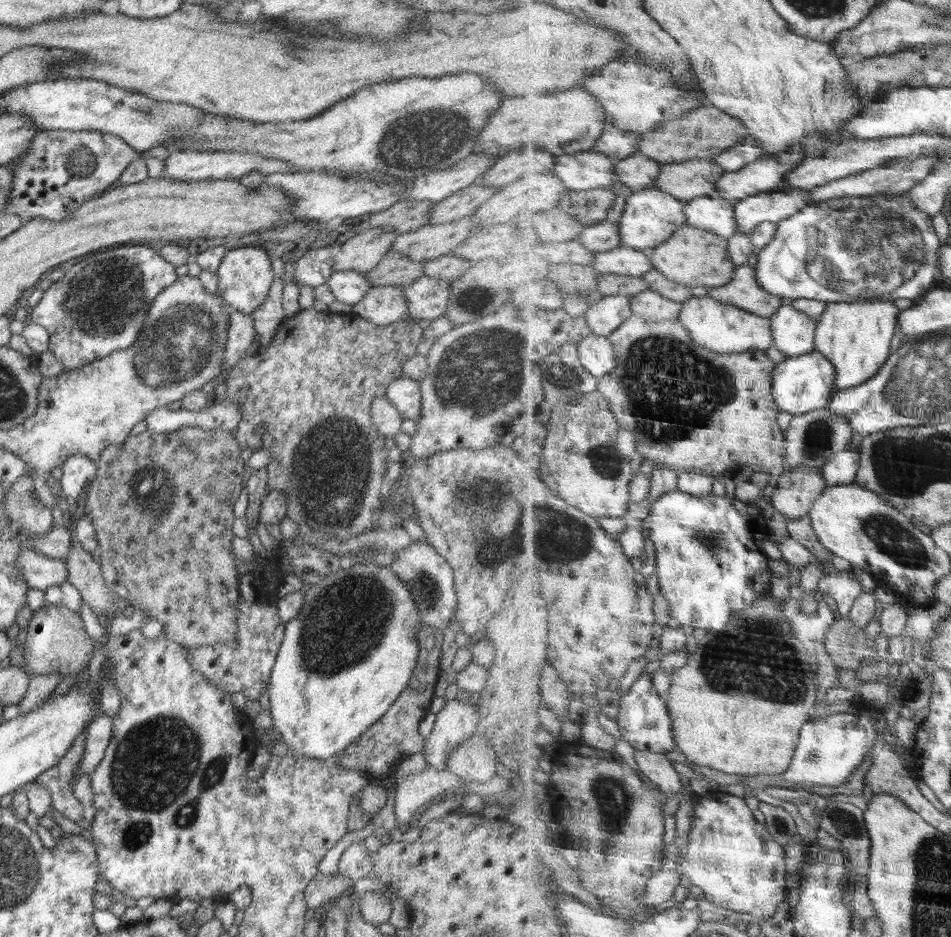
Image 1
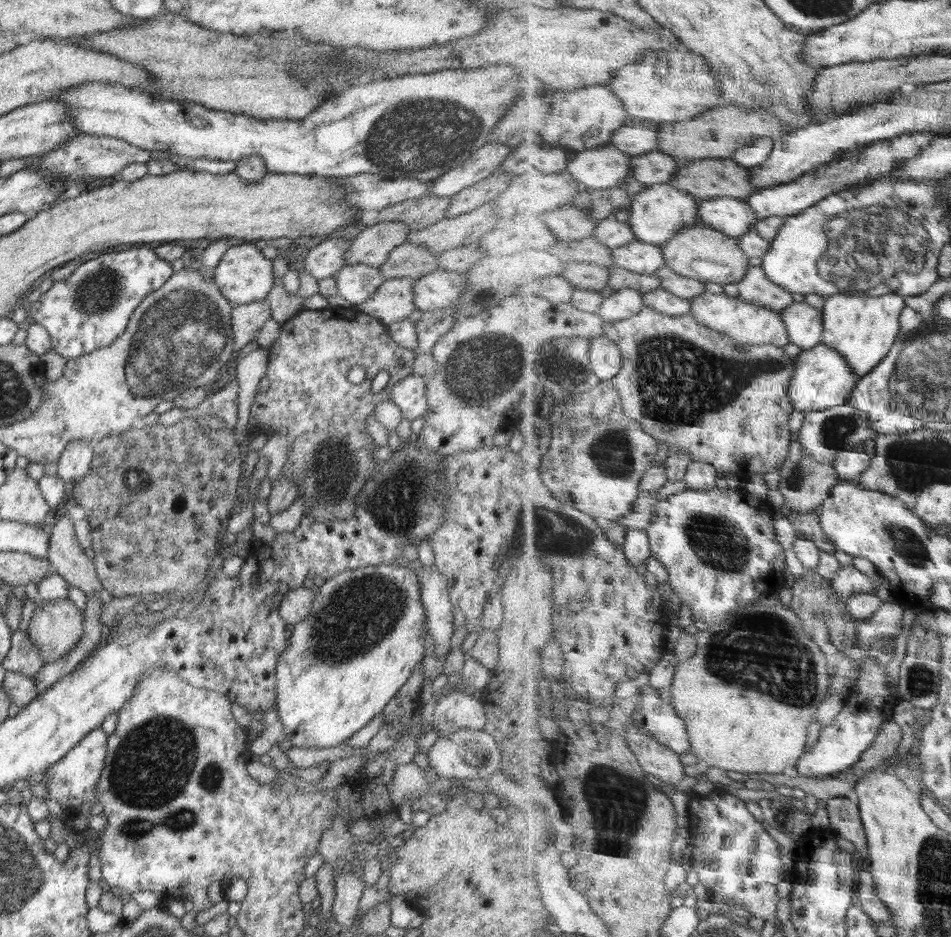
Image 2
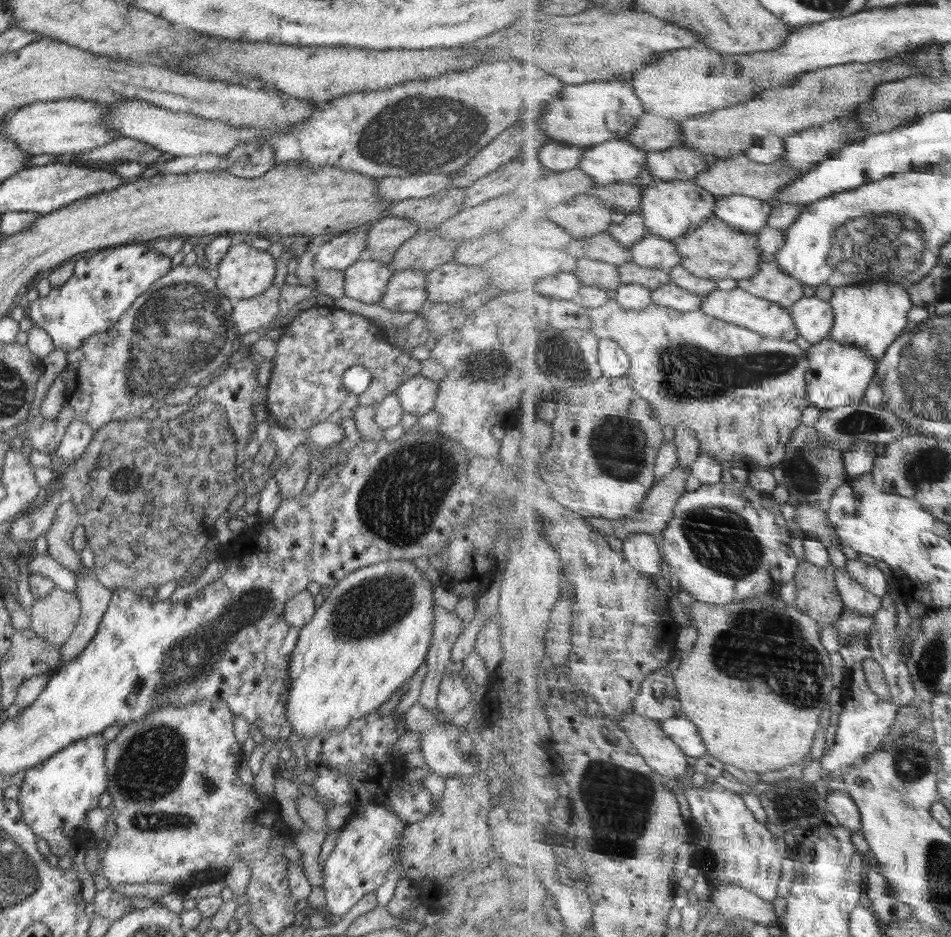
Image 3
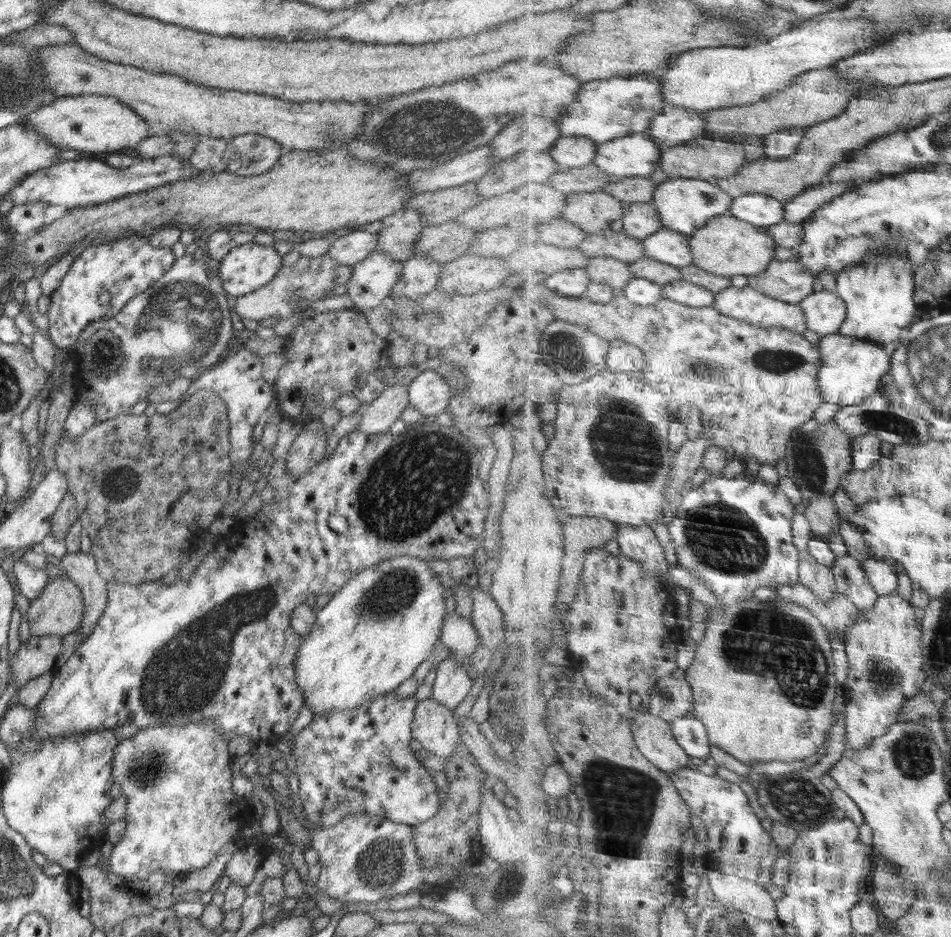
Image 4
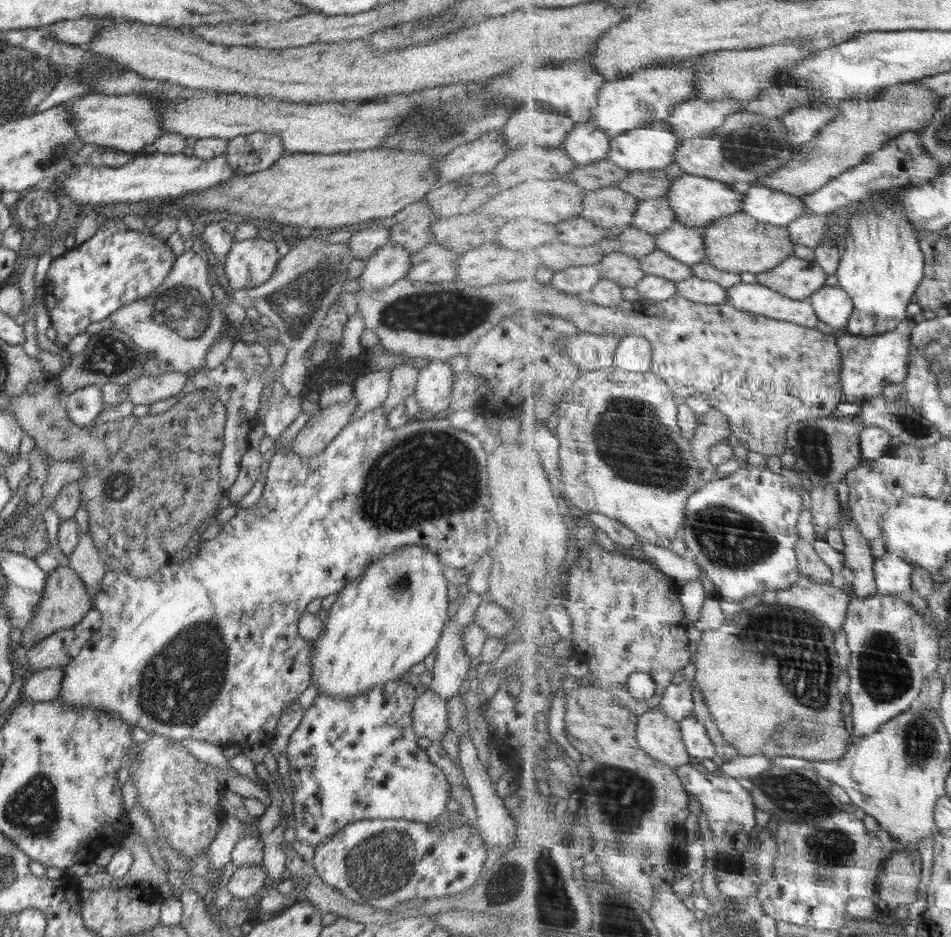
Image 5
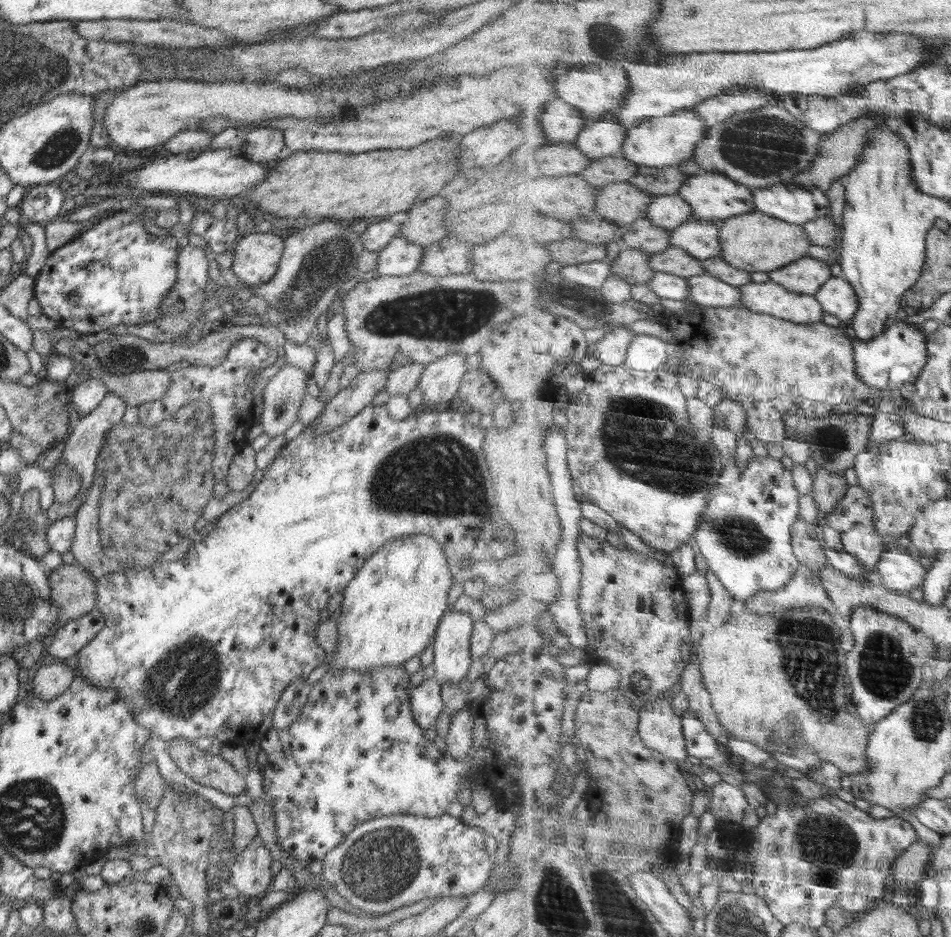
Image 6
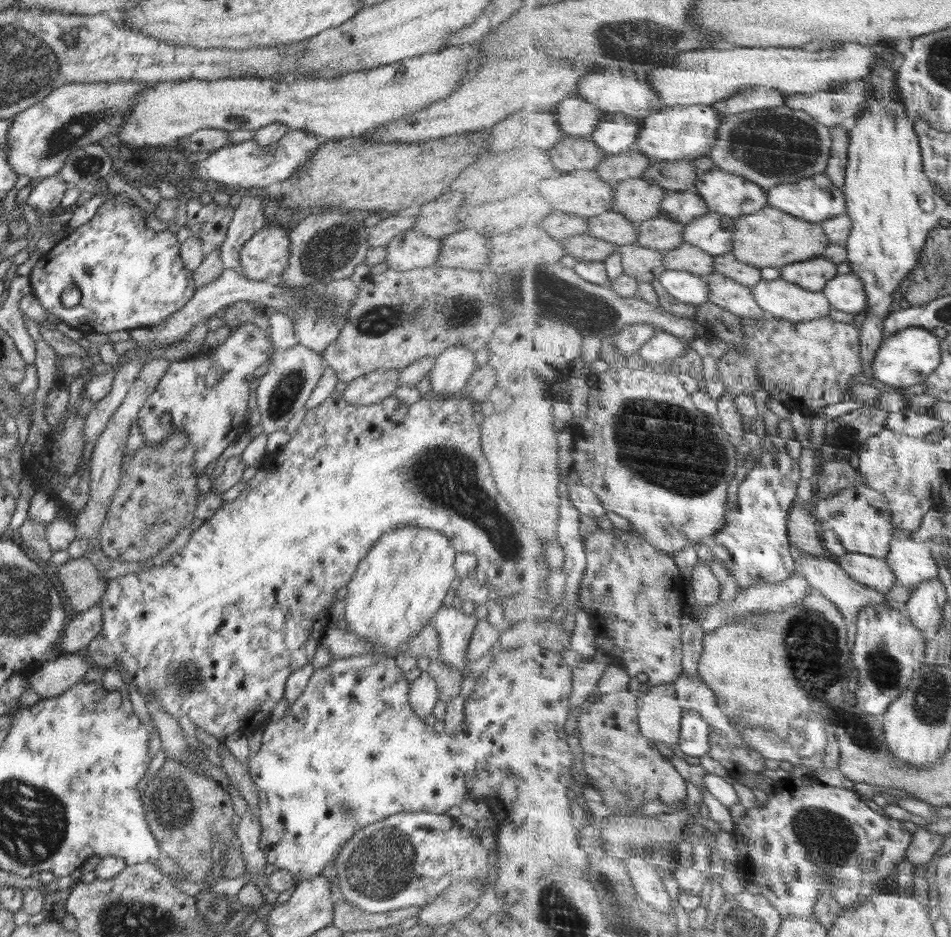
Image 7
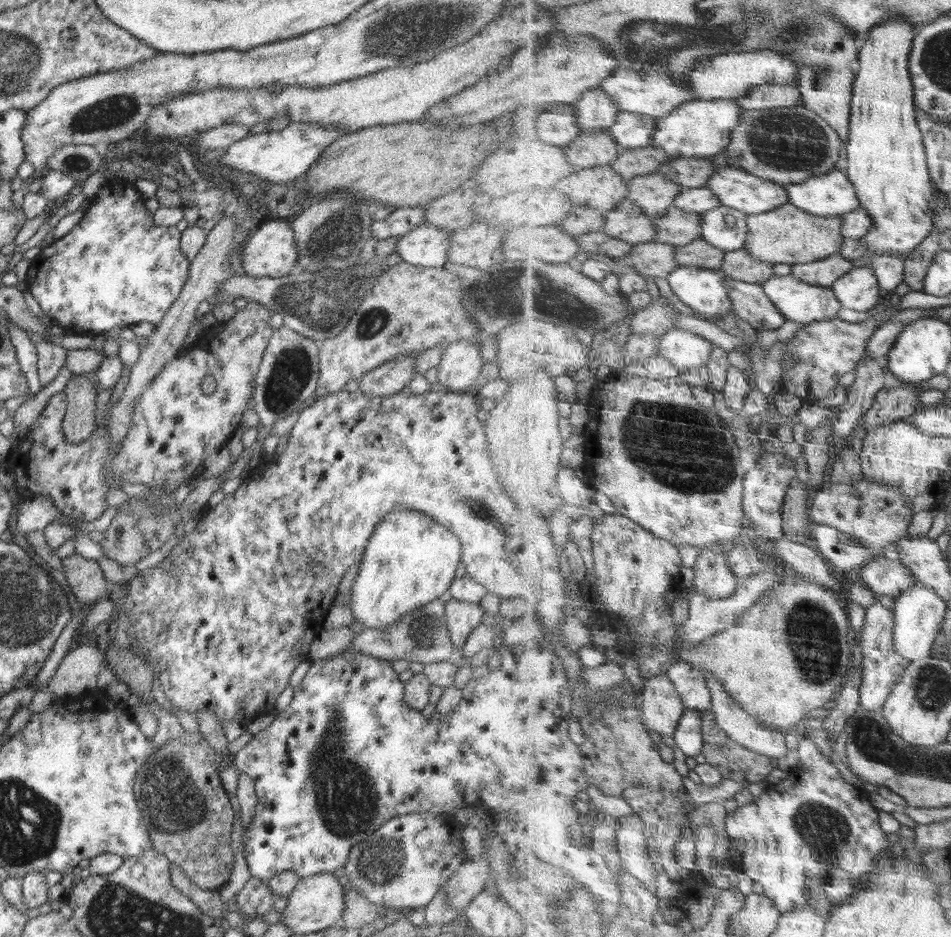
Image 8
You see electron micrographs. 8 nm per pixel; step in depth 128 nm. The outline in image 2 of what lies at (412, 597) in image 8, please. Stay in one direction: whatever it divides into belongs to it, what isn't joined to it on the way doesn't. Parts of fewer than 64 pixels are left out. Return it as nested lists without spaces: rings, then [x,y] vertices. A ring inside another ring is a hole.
[[[393,563],[340,572],[315,593],[309,614],[291,630],[290,643],[276,665],[275,709],[284,737],[294,747],[310,750],[338,746],[387,707],[424,657],[427,623],[415,569]]]

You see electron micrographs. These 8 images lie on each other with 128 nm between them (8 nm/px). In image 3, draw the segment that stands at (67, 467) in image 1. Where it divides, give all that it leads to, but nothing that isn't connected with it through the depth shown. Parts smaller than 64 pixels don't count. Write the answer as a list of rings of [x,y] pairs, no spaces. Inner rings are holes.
[[[82,420],[70,422],[54,456],[56,461],[65,466],[74,464],[76,458],[86,452],[86,446],[92,442],[93,436],[92,428]]]

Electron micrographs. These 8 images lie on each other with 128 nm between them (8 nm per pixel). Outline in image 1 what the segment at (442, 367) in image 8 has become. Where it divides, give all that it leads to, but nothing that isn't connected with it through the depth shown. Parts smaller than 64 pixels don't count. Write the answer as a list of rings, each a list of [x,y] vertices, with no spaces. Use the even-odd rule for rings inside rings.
[[[400,377],[393,380],[387,388],[385,397],[394,404],[400,416],[406,420],[420,418],[422,410],[422,398],[420,381],[413,378]]]

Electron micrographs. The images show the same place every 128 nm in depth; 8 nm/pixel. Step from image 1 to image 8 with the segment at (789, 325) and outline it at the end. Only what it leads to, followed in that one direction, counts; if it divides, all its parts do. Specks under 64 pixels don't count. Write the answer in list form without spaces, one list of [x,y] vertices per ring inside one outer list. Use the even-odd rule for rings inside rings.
[[[868,266],[852,269],[831,288],[845,307],[858,311],[871,311],[880,300],[880,280]]]

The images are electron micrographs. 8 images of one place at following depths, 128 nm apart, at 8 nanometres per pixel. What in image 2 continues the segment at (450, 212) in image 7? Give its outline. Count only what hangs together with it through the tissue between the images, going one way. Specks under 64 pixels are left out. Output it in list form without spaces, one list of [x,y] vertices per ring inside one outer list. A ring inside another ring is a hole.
[[[382,221],[363,228],[350,240],[346,251],[346,265],[364,264],[372,268],[382,266],[392,249],[406,242],[409,228],[398,221]]]

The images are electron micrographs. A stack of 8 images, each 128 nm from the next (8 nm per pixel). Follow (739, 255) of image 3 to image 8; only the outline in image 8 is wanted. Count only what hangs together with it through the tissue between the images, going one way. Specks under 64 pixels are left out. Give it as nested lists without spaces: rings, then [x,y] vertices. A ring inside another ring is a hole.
[[[790,203],[770,213],[748,215],[747,220],[750,231],[745,249],[762,262],[791,265],[816,262],[838,254],[846,245],[846,236],[842,234],[843,216],[815,216]]]

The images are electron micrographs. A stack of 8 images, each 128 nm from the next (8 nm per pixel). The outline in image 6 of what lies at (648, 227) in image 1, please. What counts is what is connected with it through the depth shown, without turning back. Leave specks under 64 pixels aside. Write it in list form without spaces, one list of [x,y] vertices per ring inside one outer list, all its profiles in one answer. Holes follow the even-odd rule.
[[[698,172],[696,175],[689,176],[686,183],[682,185],[679,194],[684,196],[683,198],[692,206],[694,220],[697,221],[718,221],[721,223],[726,219],[757,211],[755,190],[724,174]]]

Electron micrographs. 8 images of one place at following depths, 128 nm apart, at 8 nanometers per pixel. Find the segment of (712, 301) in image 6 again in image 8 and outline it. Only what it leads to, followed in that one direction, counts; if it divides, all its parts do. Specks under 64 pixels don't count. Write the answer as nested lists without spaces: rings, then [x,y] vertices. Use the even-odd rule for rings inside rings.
[[[736,279],[730,282],[730,298],[734,300],[735,313],[748,321],[752,327],[761,330],[774,330],[786,324],[788,316],[770,300],[764,286]]]

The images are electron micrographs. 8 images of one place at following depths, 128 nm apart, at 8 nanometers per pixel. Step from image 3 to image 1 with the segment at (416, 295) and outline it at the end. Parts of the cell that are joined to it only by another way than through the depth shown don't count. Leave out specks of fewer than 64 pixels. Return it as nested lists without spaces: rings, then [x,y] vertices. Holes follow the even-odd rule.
[[[400,286],[370,287],[351,310],[376,326],[386,326],[409,316],[406,296]]]

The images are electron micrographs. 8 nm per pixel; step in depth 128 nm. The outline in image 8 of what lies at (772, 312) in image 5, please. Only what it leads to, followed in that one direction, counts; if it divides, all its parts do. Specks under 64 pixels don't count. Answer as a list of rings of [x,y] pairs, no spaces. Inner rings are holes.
[[[791,274],[774,275],[763,286],[780,312],[795,322],[808,324],[834,319],[845,308],[831,287],[814,286]]]

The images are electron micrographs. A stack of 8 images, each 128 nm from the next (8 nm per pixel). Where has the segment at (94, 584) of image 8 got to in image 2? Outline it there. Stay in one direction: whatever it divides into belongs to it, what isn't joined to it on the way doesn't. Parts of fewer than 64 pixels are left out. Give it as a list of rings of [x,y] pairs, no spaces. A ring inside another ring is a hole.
[[[70,599],[40,602],[26,632],[44,663],[74,650],[83,633],[83,617]]]

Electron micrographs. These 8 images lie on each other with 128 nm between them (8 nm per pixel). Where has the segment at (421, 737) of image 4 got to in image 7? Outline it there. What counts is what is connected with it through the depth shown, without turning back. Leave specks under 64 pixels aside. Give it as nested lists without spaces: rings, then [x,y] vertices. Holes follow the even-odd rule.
[[[426,670],[417,680],[409,684],[409,704],[415,714],[424,719],[433,712],[439,702],[439,693],[436,680]]]

